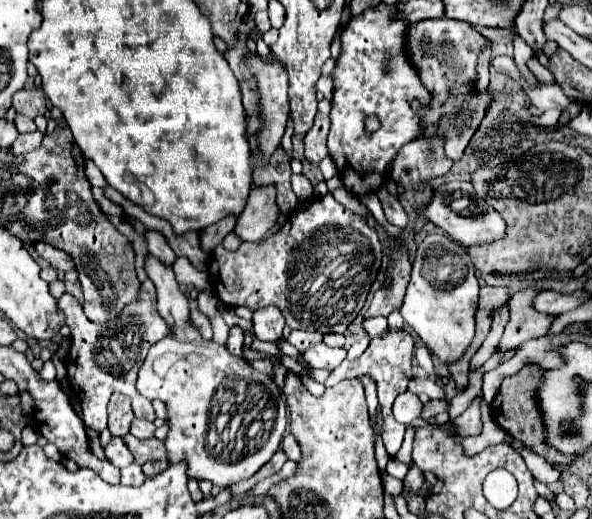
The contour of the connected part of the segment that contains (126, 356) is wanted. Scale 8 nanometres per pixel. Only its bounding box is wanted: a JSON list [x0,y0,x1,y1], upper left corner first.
[57,279,169,431]

